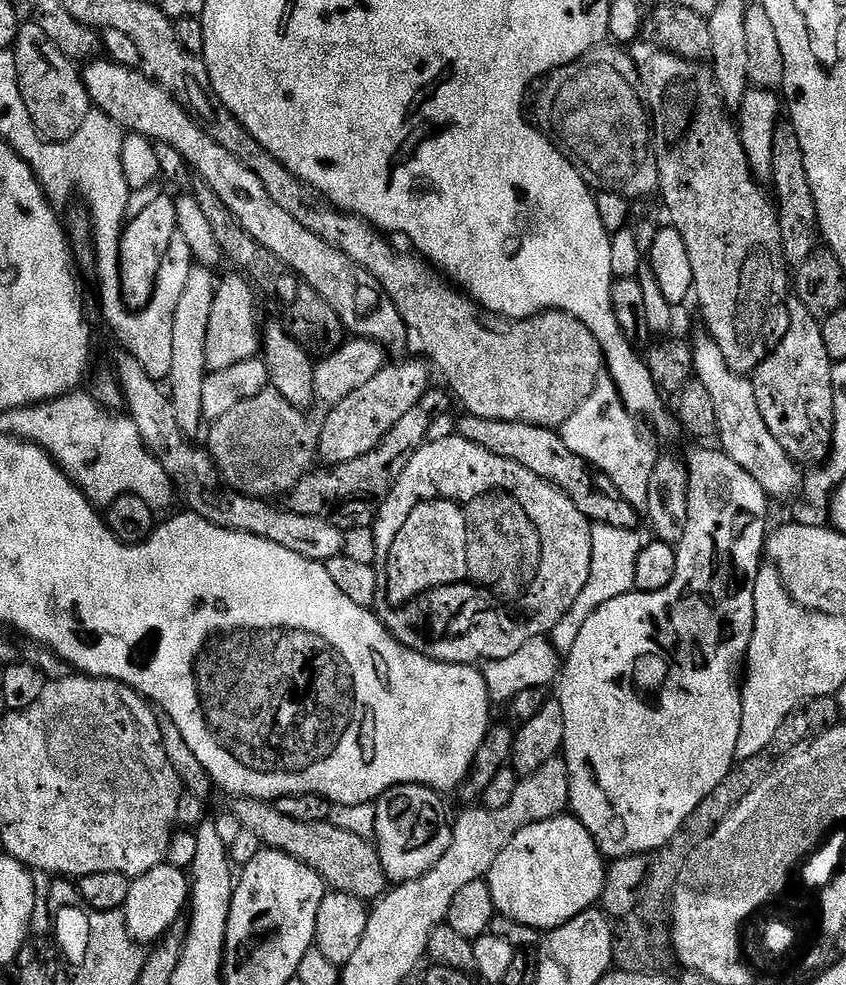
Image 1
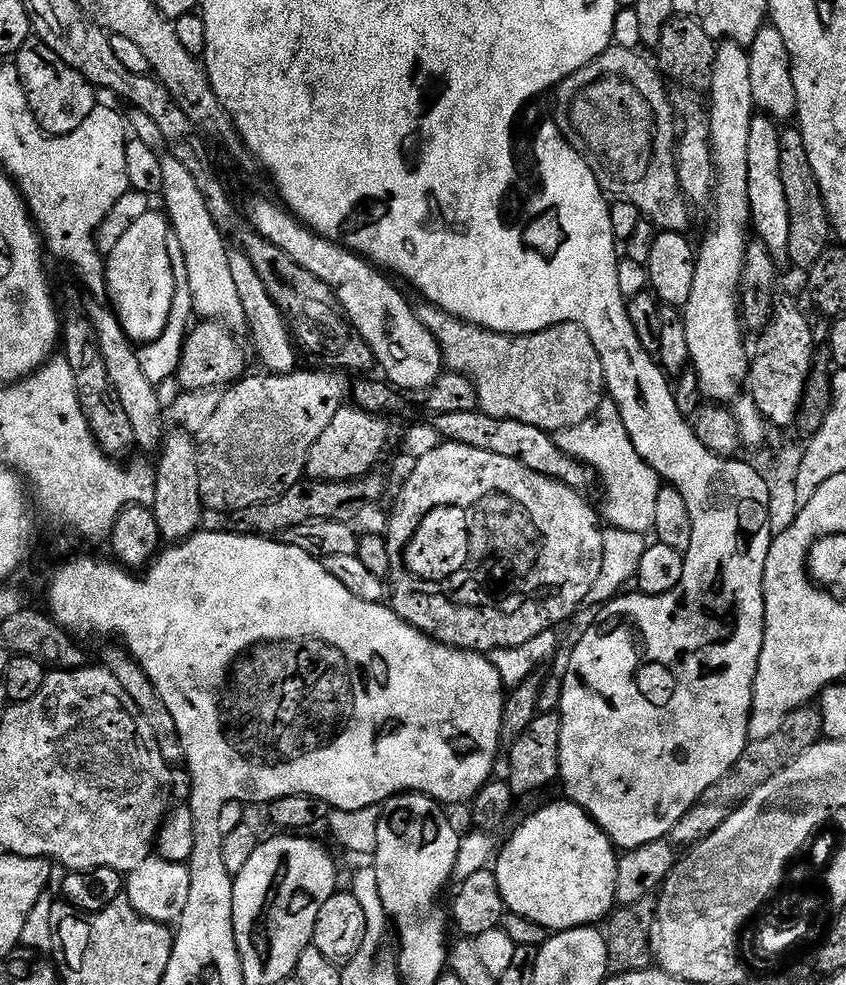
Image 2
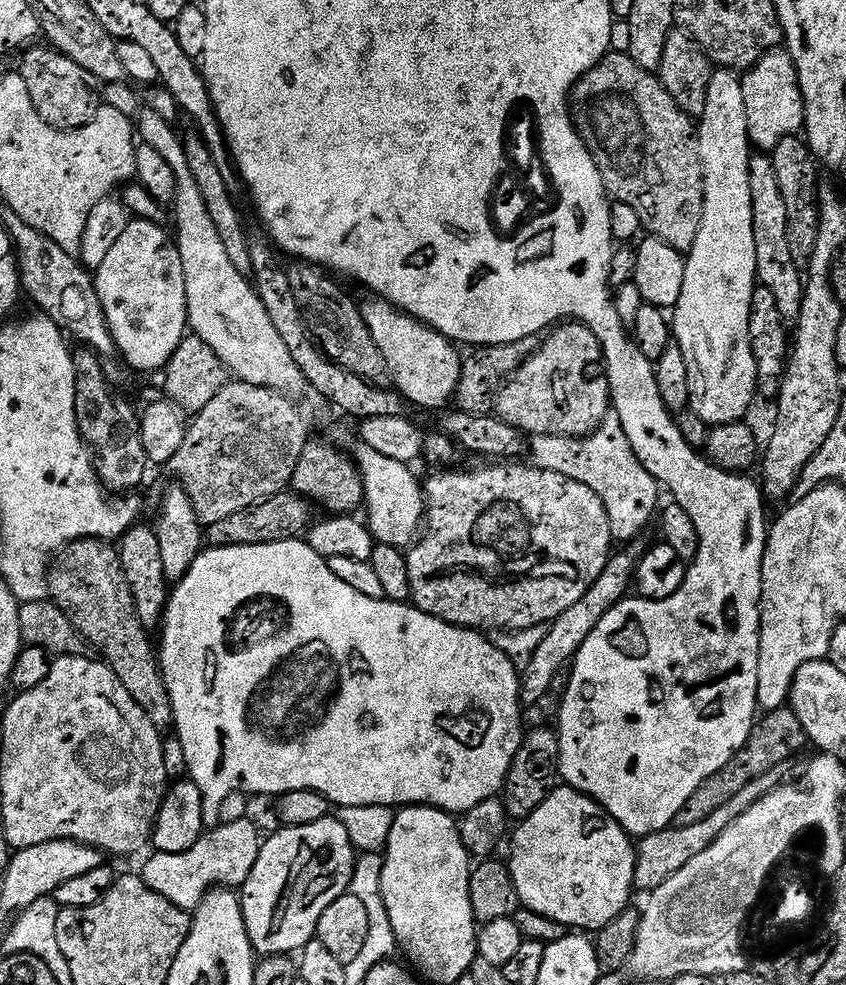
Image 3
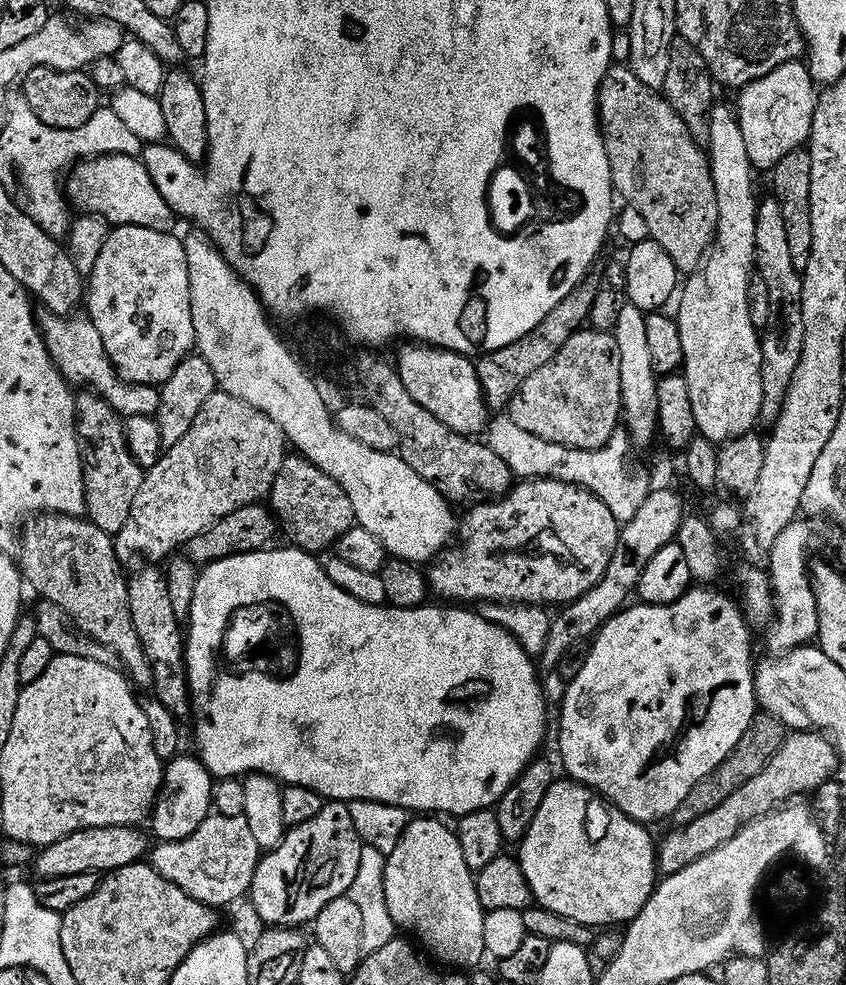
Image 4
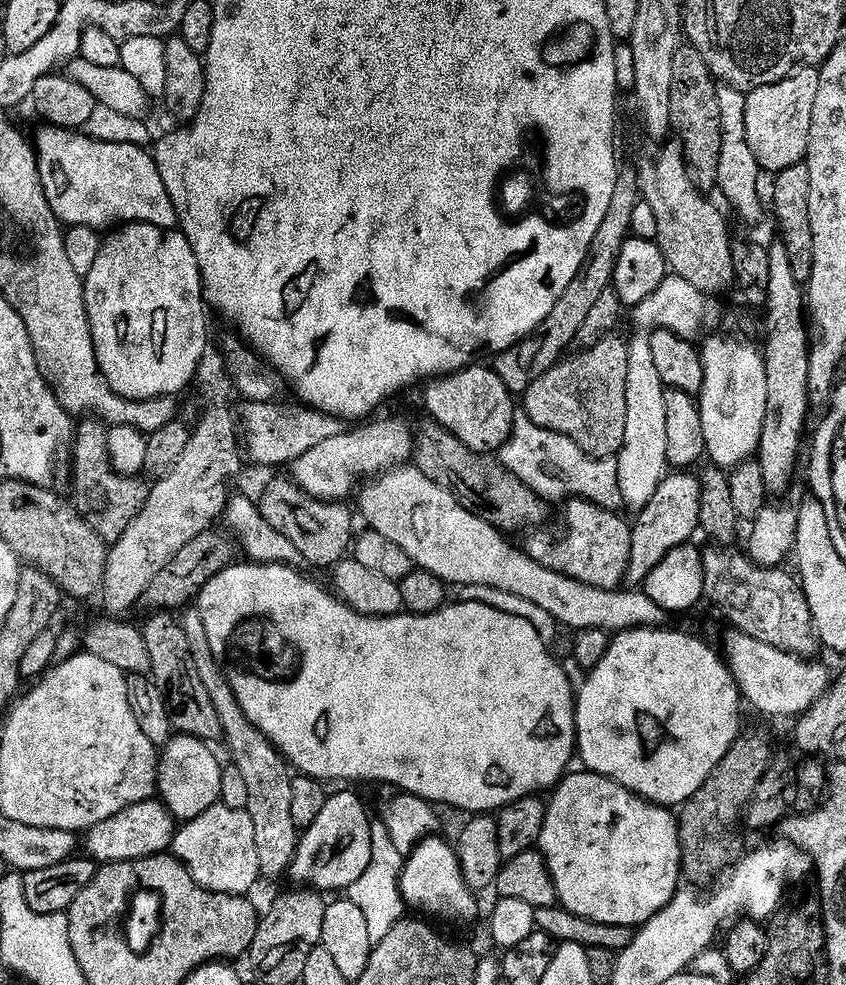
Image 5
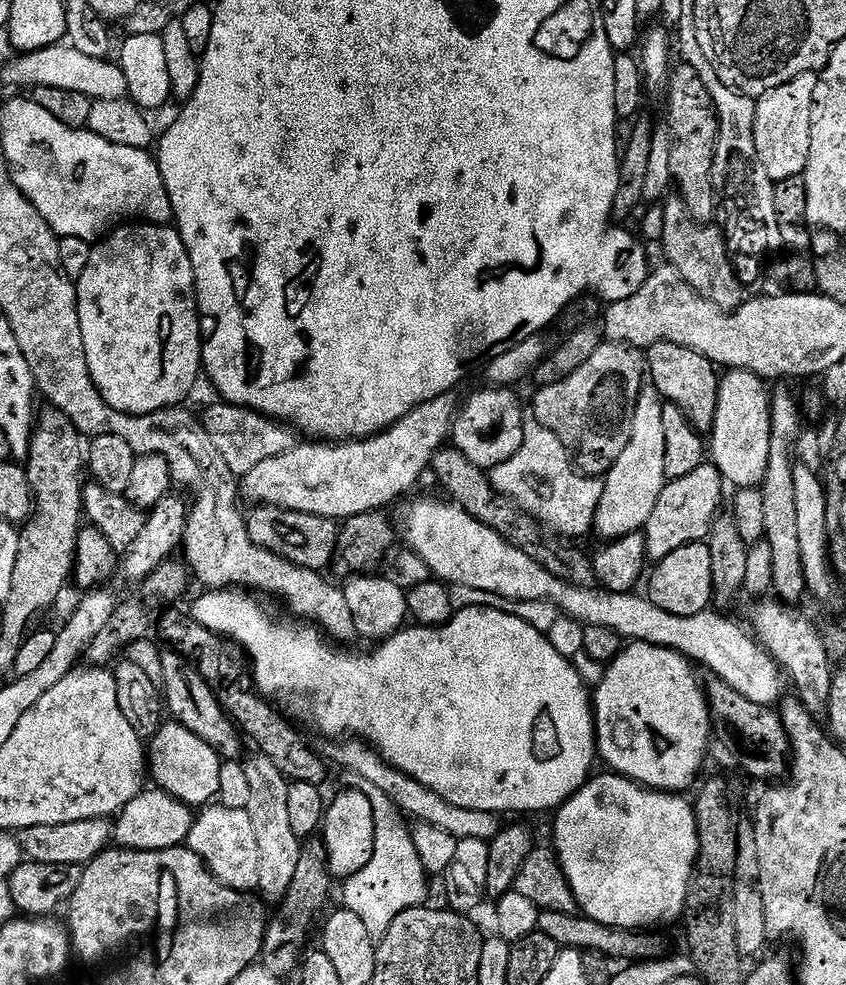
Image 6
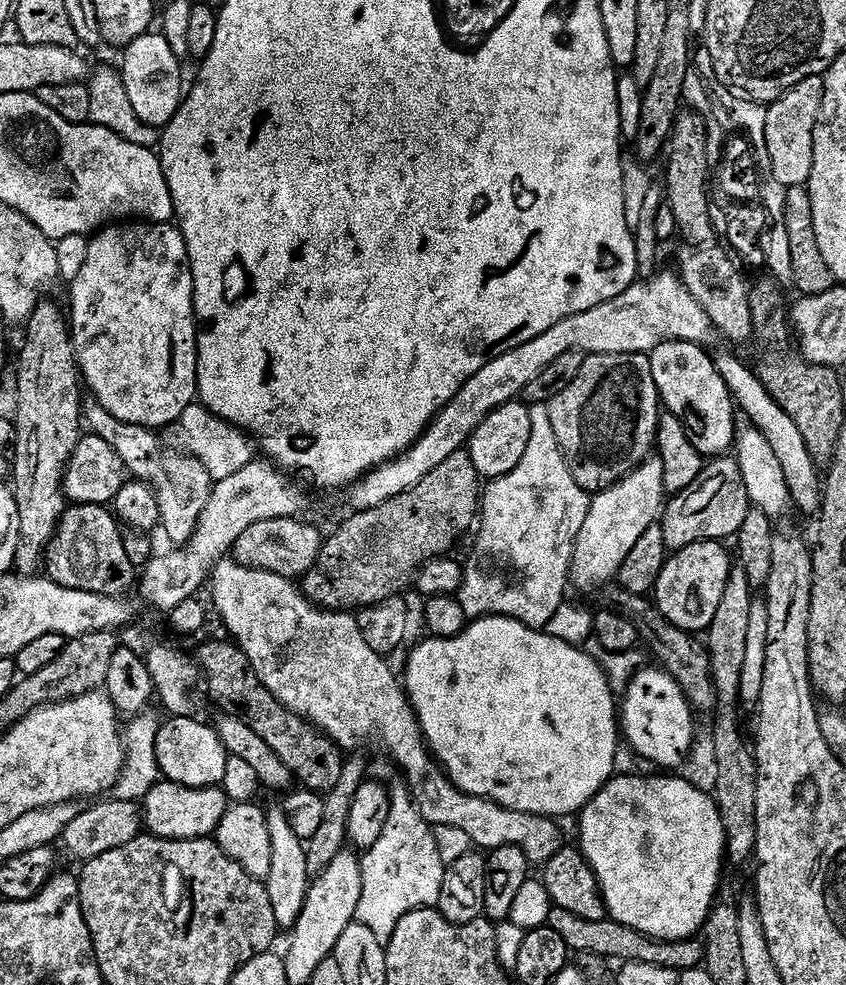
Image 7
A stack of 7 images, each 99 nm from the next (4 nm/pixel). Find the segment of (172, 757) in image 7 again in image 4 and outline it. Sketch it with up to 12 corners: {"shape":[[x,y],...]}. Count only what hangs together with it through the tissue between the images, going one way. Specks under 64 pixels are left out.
{"shape":[[203,760],[167,761],[150,817],[157,841],[190,838],[213,811]]}

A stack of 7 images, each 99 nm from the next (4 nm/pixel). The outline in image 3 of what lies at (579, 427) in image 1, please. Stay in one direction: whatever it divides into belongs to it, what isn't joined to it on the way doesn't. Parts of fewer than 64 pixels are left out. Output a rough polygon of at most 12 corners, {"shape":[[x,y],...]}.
{"shape":[[616,412],[588,436],[533,436],[531,463],[602,498],[613,541],[653,523],[662,489]]}

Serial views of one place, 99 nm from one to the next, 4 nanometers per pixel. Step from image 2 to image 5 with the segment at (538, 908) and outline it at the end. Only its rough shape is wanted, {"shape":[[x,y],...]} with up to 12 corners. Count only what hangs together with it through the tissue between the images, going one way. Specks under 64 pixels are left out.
{"shape":[[587,770],[538,845],[559,907],[639,929],[681,887],[677,817]]}

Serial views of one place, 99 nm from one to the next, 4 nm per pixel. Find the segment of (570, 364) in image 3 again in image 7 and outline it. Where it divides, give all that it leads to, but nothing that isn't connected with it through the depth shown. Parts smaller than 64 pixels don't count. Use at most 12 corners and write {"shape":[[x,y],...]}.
{"shape":[[643,352],[585,355],[547,401],[584,492],[653,455],[662,405]]}

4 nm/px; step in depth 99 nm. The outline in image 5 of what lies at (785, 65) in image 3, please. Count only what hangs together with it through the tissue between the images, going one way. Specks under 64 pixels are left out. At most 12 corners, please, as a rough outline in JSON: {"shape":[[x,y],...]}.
{"shape":[[820,74],[747,93],[746,138],[765,173],[805,163]]}

